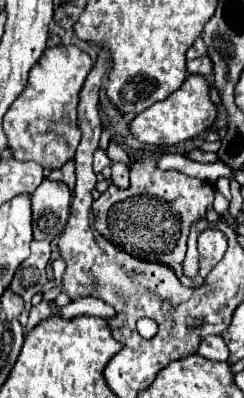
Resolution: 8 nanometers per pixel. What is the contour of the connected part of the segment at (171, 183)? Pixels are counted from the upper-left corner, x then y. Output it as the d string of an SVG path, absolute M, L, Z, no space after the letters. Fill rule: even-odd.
M157 158L137 160L131 164L129 188L121 190L111 184L107 192L103 192L99 200L93 202L95 228L103 234L103 238L107 238L123 252L147 262L165 264L177 274L183 286L199 288L215 264L201 264L201 270L195 278L185 278L181 276L181 262L185 258L189 230L195 222L205 218L207 208L213 204L213 198L213 184L197 182L197 178L191 178L177 170L161 170L157 166ZM147 216L151 216L149 222Z

